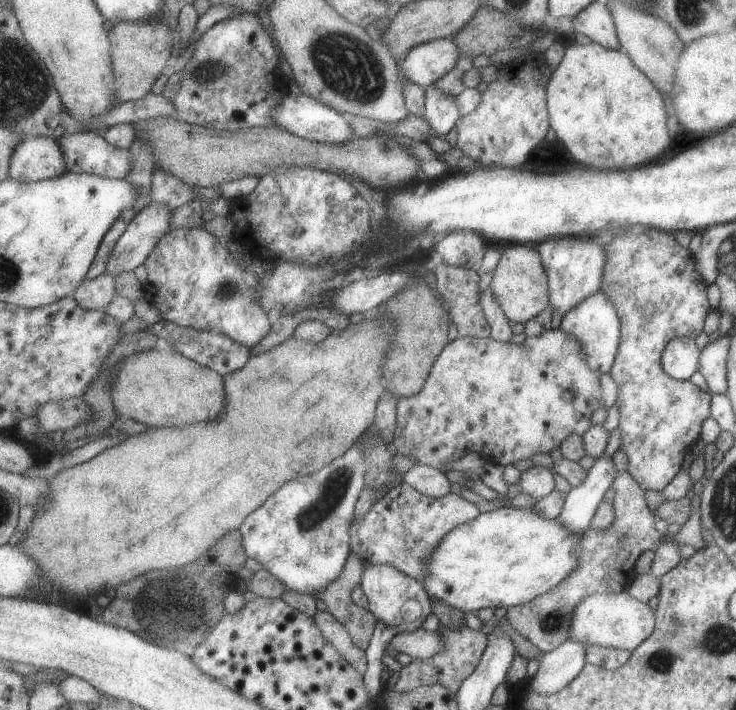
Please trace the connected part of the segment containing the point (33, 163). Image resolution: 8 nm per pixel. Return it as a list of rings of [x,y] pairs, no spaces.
[[[36,136],[21,141],[12,154],[10,176],[30,183],[59,178],[68,172],[66,154],[56,138]]]

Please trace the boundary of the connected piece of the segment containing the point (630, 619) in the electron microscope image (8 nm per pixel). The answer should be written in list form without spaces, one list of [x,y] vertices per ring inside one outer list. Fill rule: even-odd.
[[[627,591],[593,593],[581,598],[573,606],[569,619],[568,639],[588,647],[597,645],[632,651],[654,629],[654,613],[647,603],[633,598]]]

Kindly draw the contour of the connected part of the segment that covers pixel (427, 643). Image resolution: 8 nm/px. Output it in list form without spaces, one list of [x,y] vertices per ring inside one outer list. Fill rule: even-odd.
[[[419,626],[412,631],[397,632],[389,640],[386,651],[408,654],[412,659],[425,660],[442,651],[442,641],[436,632],[425,631]]]

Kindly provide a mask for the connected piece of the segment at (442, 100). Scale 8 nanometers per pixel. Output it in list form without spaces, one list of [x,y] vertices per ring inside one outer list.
[[[435,85],[426,86],[424,89],[423,112],[436,136],[445,136],[461,117],[456,98],[439,90]]]

